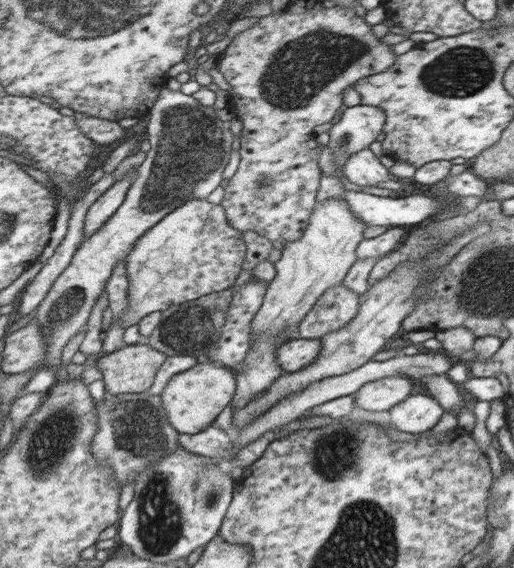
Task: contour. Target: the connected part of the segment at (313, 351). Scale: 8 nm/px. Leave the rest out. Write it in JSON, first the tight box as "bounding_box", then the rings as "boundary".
{"bounding_box":[277,339,321,373],"boundary":[[[292,339],[277,349],[277,362],[287,373],[309,366],[321,353],[321,339]]]}

